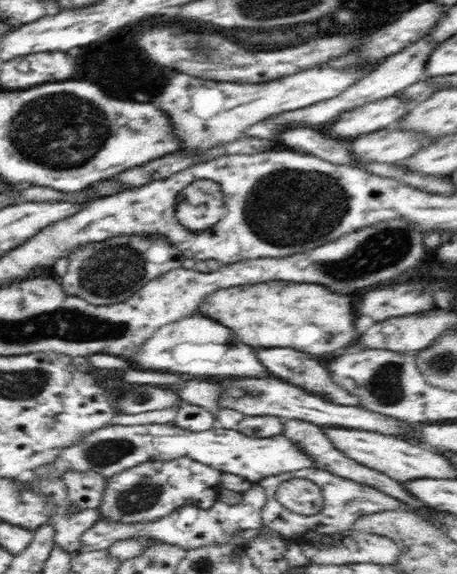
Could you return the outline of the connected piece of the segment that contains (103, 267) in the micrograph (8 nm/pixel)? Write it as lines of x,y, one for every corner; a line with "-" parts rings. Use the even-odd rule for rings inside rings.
115,237
97,245
84,246
71,253
69,269
67,275
61,279
61,285
67,295
83,298
93,305
111,305
129,299
140,290
139,287
143,287
151,279
175,267
181,267
183,259
183,253
179,253
177,247
171,247
163,237

